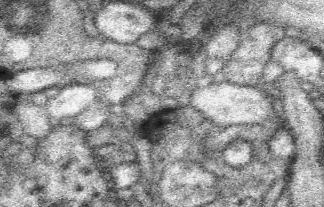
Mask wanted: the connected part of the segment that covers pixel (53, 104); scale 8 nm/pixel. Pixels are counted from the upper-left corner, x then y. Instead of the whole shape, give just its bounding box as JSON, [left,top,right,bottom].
[47,81,97,117]

